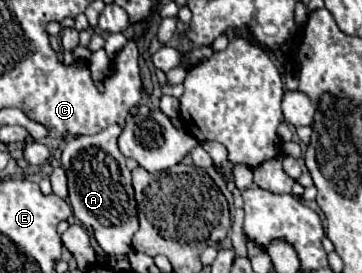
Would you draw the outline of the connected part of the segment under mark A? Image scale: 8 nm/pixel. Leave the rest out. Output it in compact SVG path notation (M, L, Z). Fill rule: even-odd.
M113 123L97 135L69 139L61 151L61 163L69 179L69 203L73 215L87 231L91 231L107 255L127 255L131 251L131 239L139 229L131 171L127 169L121 151L117 151L119 133L121 127Z

